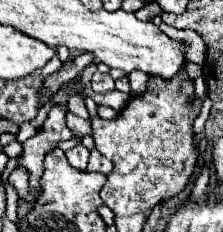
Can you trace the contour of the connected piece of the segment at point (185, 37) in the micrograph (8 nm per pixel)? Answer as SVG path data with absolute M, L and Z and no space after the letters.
M163 22L160 24L159 29L168 37L171 37L171 39L185 41L189 44L189 48L187 48L186 53L188 62L199 65L203 65L205 63L205 50L207 53L207 48L203 39L195 31L190 29L178 30Z

